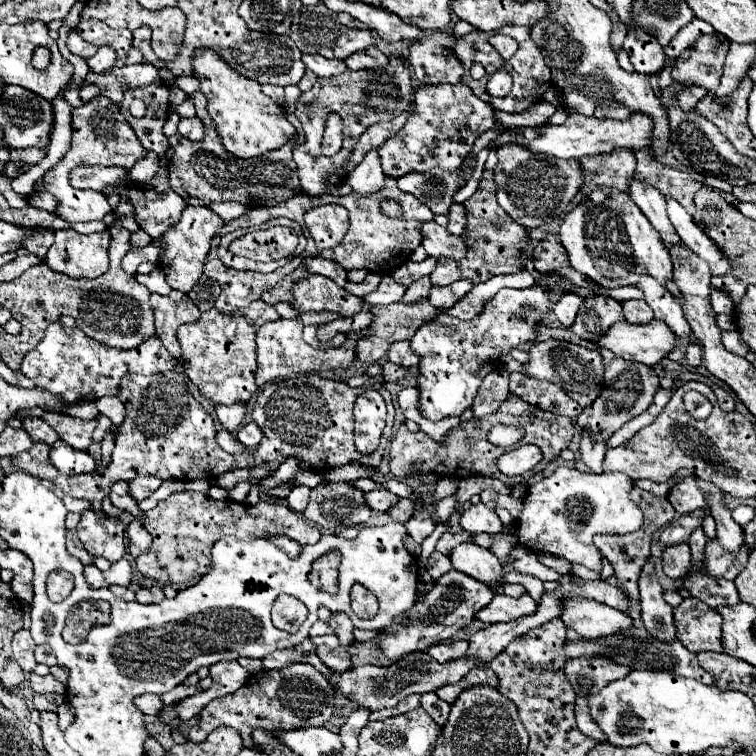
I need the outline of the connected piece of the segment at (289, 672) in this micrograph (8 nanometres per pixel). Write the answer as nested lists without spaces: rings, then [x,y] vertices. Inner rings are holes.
[[[293,663],[277,671],[259,671],[249,677],[245,687],[229,693],[221,699],[213,699],[199,715],[199,723],[191,729],[191,741],[205,741],[217,727],[233,727],[241,733],[243,745],[253,747],[251,731],[261,727],[267,731],[277,731],[277,727],[317,727],[323,725],[333,713],[333,687],[325,675],[309,663]]]

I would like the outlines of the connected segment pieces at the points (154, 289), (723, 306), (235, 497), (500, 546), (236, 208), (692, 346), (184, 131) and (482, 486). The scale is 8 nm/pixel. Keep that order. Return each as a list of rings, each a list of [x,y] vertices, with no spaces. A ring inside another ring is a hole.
[[[153,269],[151,273],[147,275],[141,275],[141,273],[135,273],[135,279],[139,283],[143,283],[151,293],[161,293],[161,295],[167,295],[171,291],[169,283],[165,281],[165,275],[161,269]]]
[[[723,289],[711,291],[711,307],[715,313],[731,313],[733,311],[733,299]]]
[[[249,481],[247,482],[241,482],[235,485],[231,491],[228,491],[228,498],[232,501],[237,501],[238,503],[243,503],[245,501],[245,498],[247,497],[250,488],[252,485],[258,483],[259,481]]]
[[[559,467],[551,477],[545,477],[539,483],[529,487],[529,495],[523,499],[525,509],[523,509],[521,517],[517,519],[517,529],[519,529],[517,543],[513,543],[511,539],[495,535],[491,551],[499,557],[499,561],[503,561],[515,545],[523,545],[523,547],[529,547],[537,553],[551,553],[551,555],[563,557],[571,563],[581,563],[587,569],[601,571],[603,569],[601,553],[593,545],[593,535],[595,533],[631,533],[631,531],[639,529],[643,523],[641,509],[637,505],[633,505],[633,501],[629,499],[629,491],[633,486],[633,479],[625,473],[593,475],[593,473],[581,473],[581,471],[571,469],[571,467]]]
[[[229,201],[229,203],[213,203],[213,205],[209,205],[209,209],[215,211],[217,215],[221,215],[221,219],[225,219],[225,221],[233,221],[233,219],[237,219],[237,217],[241,217],[241,215],[245,215],[249,211],[247,205],[233,203],[233,201]]]
[[[689,341],[687,343],[687,347],[685,347],[685,355],[687,355],[687,363],[691,365],[691,367],[697,367],[699,363],[701,363],[701,347],[699,347],[699,343],[697,341]]]
[[[183,117],[179,121],[179,133],[189,141],[201,141],[205,137],[205,127],[199,117]]]
[[[469,477],[469,479],[461,479],[459,487],[455,491],[455,499],[457,505],[465,505],[469,503],[469,499],[473,495],[479,495],[481,491],[497,491],[497,493],[509,493],[511,487],[507,487],[503,481],[499,479],[477,479],[477,477]]]

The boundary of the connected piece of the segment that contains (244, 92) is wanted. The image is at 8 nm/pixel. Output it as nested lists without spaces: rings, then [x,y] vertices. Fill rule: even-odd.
[[[201,49],[193,59],[195,77],[201,81],[201,93],[209,99],[209,115],[219,129],[223,145],[237,157],[257,157],[265,151],[281,147],[295,135],[295,127],[285,119],[283,109],[263,95],[261,85],[253,79],[245,79],[231,71],[221,57],[211,49]]]

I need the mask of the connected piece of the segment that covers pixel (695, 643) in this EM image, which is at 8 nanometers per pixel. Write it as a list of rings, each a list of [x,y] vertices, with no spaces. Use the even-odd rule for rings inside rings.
[[[685,599],[673,609],[679,641],[693,653],[723,651],[721,645],[721,615],[707,607],[701,599]]]

